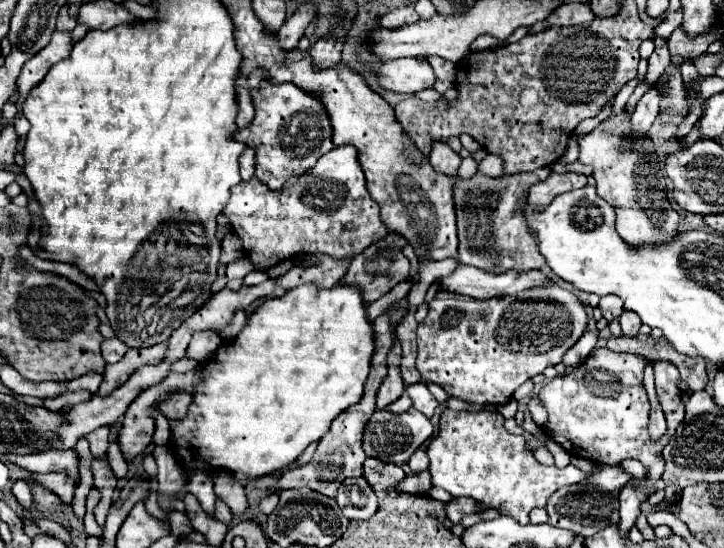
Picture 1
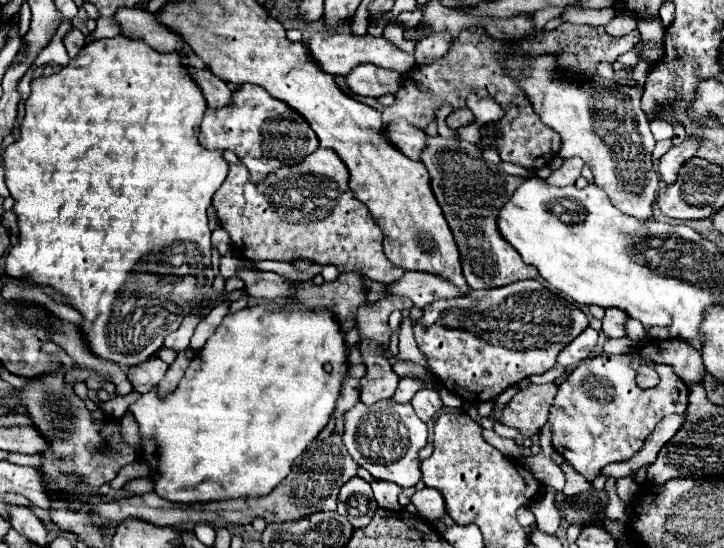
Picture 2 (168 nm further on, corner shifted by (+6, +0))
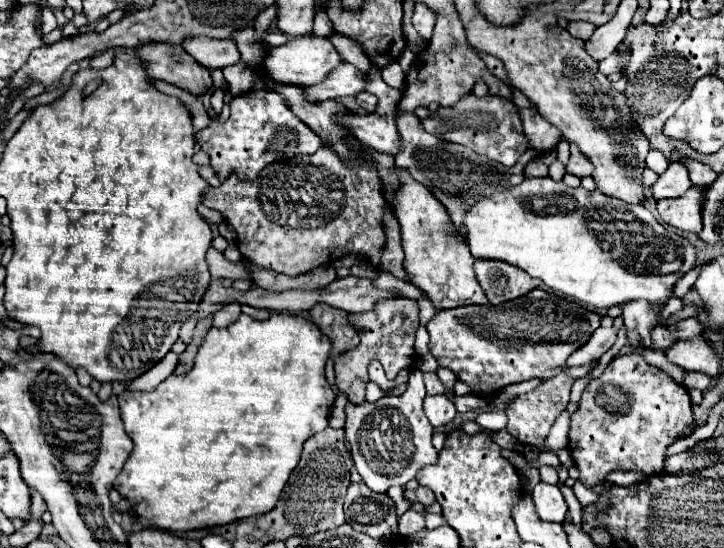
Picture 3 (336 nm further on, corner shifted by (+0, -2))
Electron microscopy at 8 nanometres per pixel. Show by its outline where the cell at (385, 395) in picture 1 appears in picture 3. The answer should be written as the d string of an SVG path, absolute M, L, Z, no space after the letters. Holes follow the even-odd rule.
M410 298L384 300L384 302L378 302L372 312L350 314L350 322L354 324L354 328L360 336L360 344L356 348L352 348L350 352L338 356L336 364L334 364L336 386L340 392L344 392L348 396L350 402L354 402L354 404L364 402L366 384L370 382L368 372L366 372L370 360L382 362L388 380L394 380L402 368L410 368L414 364L414 334L420 326L418 318L420 318L418 302L410 300Z

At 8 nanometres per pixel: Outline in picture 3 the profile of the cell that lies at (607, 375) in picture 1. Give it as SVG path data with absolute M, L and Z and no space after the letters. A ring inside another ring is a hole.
M640 354L616 356L602 376L594 378L582 392L578 410L570 416L568 450L580 472L580 480L588 490L592 490L612 472L642 472L646 476L662 472L666 446L670 446L678 434L688 432L692 422L690 394L682 384L674 382L664 370L646 364Z

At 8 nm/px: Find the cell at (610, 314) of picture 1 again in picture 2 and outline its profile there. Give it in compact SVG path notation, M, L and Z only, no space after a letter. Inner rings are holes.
M608 308L606 316L602 320L602 332L608 338L622 338L622 336L626 336L626 328L624 328L626 320L628 320L628 314L624 314L624 310Z

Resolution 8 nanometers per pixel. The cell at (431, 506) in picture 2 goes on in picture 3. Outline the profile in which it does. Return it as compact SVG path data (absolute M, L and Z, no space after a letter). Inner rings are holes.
M420 486L420 488L416 488L416 490L408 490L406 496L408 496L412 502L418 502L418 504L422 504L422 506L430 506L430 504L436 502L434 492L428 490L428 488L424 488L424 486Z

